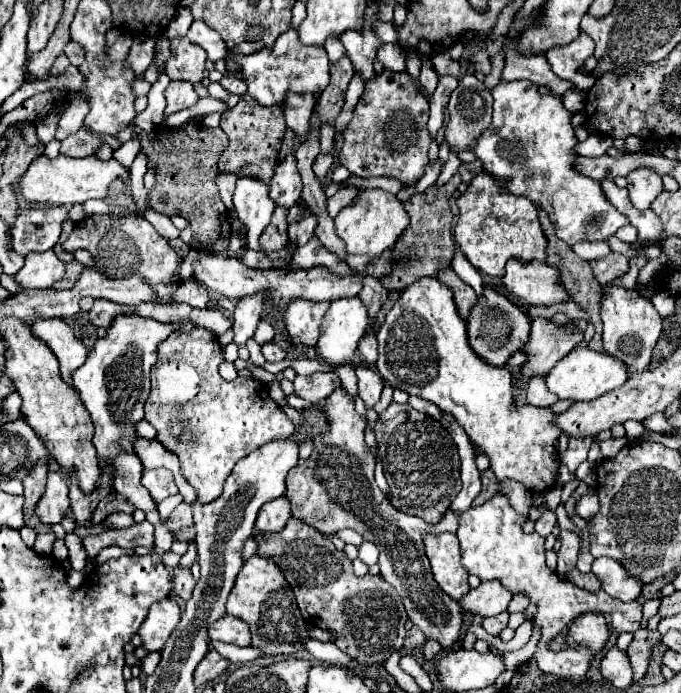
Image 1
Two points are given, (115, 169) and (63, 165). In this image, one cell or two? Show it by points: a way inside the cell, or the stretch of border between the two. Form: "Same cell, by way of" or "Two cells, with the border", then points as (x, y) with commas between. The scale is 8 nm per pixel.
Same cell, by way of (89, 169)

